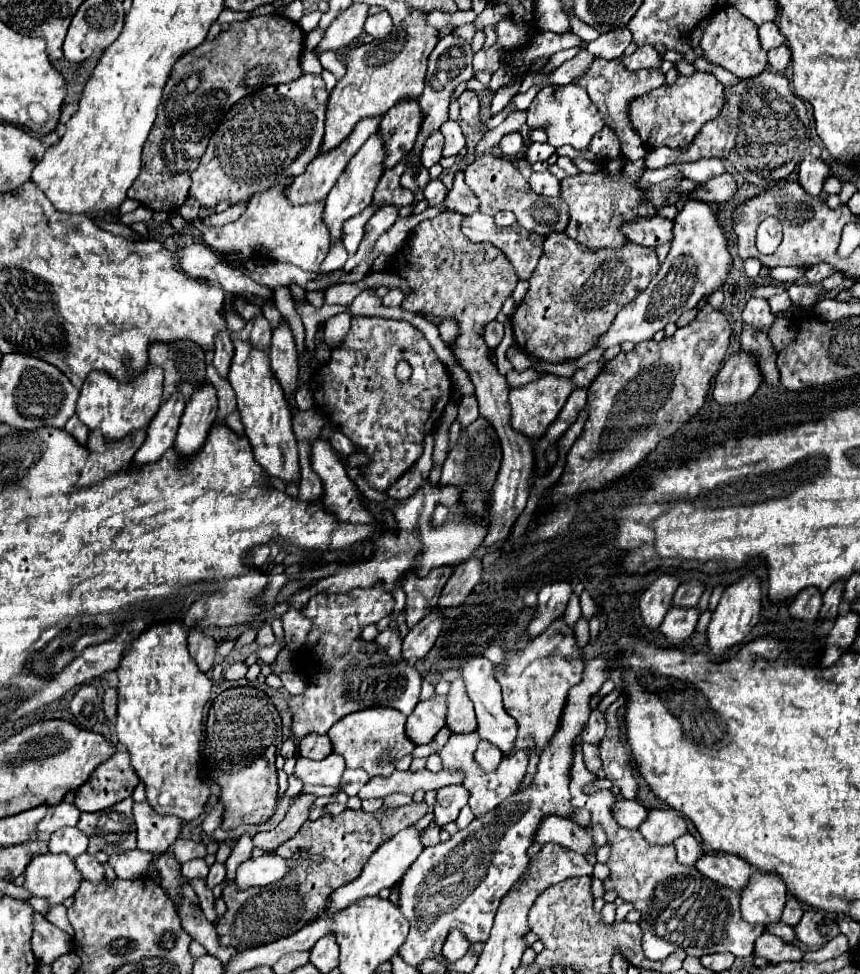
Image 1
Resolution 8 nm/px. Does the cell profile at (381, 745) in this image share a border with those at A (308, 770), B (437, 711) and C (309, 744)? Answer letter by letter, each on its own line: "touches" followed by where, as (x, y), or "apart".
A: touches (342, 757)
B: touches (406, 733)
C: touches (331, 742)

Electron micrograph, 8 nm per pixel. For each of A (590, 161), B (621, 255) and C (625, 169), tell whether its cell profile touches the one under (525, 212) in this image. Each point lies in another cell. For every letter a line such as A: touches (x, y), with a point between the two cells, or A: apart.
A: apart
B: touches (555, 231)
C: touches (568, 211)

